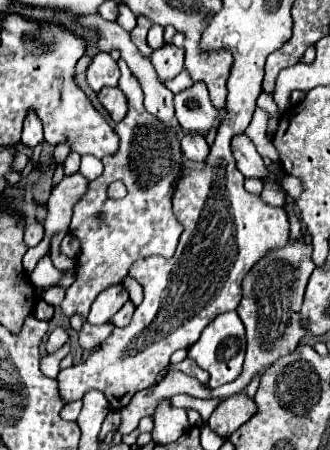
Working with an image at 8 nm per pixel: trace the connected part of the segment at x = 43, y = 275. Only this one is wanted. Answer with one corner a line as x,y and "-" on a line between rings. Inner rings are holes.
47,252
35,266
35,270
29,274
29,280
31,284
37,284
37,286
51,286
51,284
57,284
57,280
61,278
63,272
59,272
53,262
51,262
51,254

